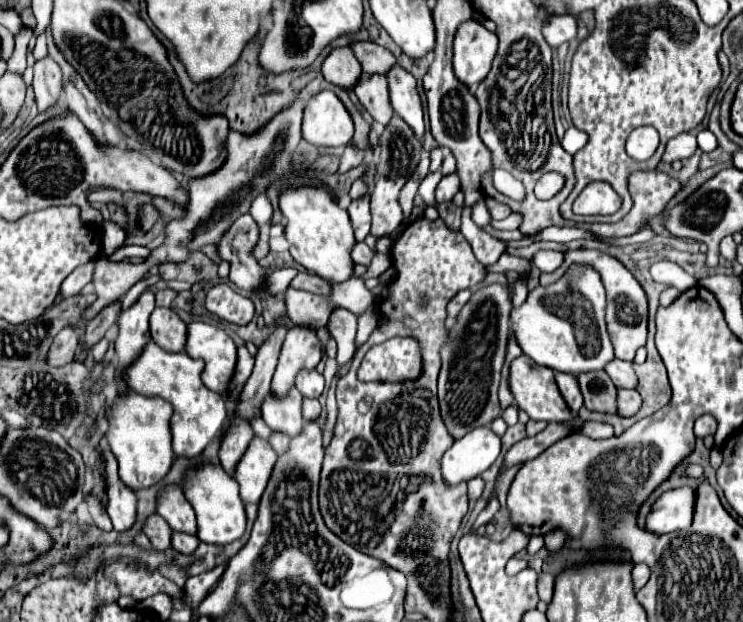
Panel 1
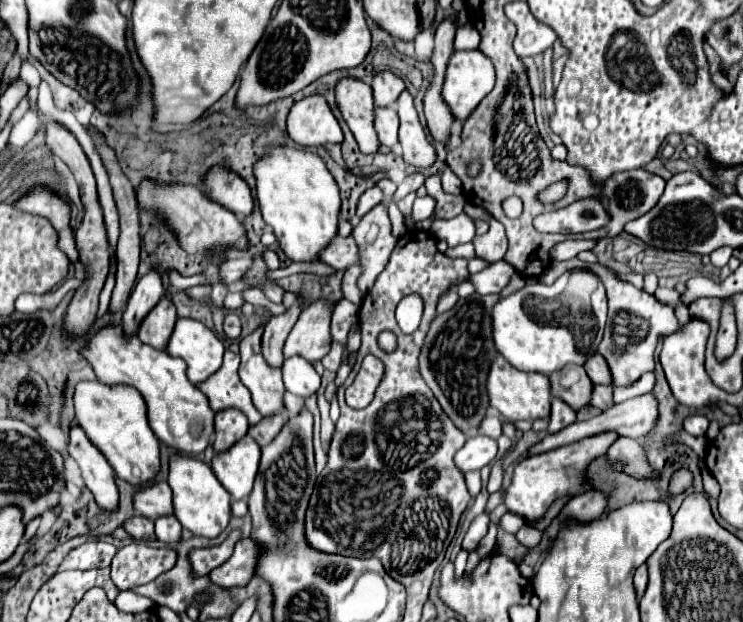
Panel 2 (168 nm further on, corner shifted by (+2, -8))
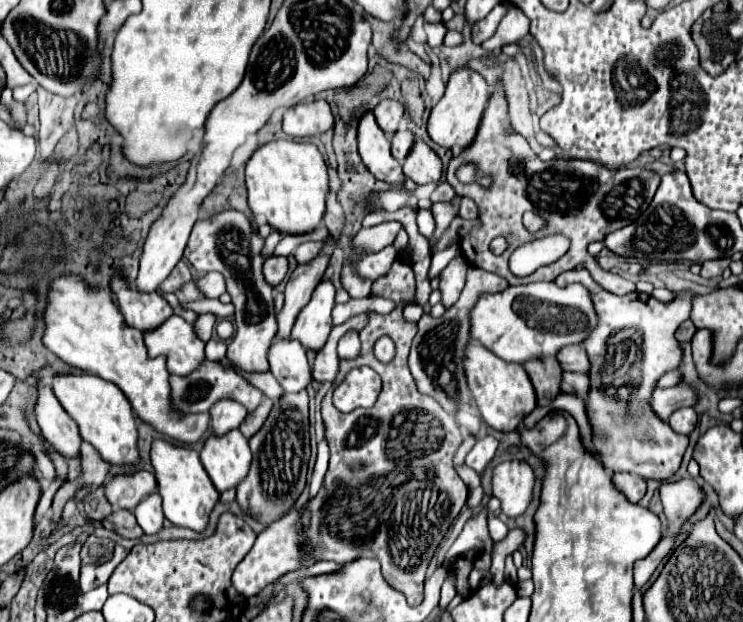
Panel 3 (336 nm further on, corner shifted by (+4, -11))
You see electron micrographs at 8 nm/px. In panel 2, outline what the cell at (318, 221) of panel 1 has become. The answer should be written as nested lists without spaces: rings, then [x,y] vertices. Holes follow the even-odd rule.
[[[281,146],[267,152],[255,164],[255,178],[255,196],[263,220],[273,228],[285,256],[293,262],[317,262],[321,250],[325,250],[339,232],[341,210],[337,182],[329,174],[323,160],[313,152]]]

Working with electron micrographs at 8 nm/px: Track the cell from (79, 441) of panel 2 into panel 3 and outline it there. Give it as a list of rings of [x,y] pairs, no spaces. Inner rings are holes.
[[[37,381],[37,401],[35,401],[35,417],[41,427],[43,437],[65,457],[79,457],[81,437],[75,427],[75,421],[59,407],[53,391],[43,381]]]

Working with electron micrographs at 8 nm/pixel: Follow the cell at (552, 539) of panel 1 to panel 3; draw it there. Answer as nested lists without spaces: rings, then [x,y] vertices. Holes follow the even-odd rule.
[[[617,473],[613,475],[613,481],[617,485],[617,489],[621,493],[625,493],[625,497],[631,503],[639,503],[647,491],[647,483],[639,477],[639,475],[631,475],[631,473]]]

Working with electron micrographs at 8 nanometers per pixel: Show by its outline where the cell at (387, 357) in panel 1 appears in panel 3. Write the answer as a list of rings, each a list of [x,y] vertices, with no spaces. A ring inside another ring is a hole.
[[[371,367],[351,369],[333,393],[333,405],[349,413],[357,407],[371,407],[381,391],[381,379]]]

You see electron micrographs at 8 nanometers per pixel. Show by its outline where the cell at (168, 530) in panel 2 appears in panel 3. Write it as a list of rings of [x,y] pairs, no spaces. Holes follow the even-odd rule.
[[[151,493],[147,499],[139,501],[139,505],[133,509],[133,515],[143,529],[143,533],[153,535],[163,527],[163,509],[161,509],[161,497],[157,493]]]

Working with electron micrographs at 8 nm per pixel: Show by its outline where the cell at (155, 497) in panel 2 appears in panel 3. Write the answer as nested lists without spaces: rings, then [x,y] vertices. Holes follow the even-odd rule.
[[[137,471],[133,475],[115,475],[105,483],[105,497],[113,505],[113,509],[129,509],[133,511],[135,505],[145,499],[147,495],[155,493],[157,483],[153,473]]]

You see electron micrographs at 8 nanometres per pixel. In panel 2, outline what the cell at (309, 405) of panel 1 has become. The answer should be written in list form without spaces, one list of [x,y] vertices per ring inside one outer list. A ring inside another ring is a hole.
[[[285,394],[285,404],[287,404],[287,410],[291,416],[297,416],[297,412],[301,412],[301,408],[305,408],[305,400],[295,396],[295,394]]]

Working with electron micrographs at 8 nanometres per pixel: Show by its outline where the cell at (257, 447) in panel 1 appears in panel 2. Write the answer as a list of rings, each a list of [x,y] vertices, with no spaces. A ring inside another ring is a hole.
[[[245,436],[227,452],[215,454],[211,468],[233,500],[247,500],[249,492],[253,490],[259,460],[261,448],[251,436]]]

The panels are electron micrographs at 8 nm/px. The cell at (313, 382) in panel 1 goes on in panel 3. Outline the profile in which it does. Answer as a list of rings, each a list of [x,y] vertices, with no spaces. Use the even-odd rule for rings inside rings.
[[[275,339],[269,347],[267,359],[271,373],[289,393],[297,393],[311,383],[311,367],[307,363],[305,347],[293,339]]]

